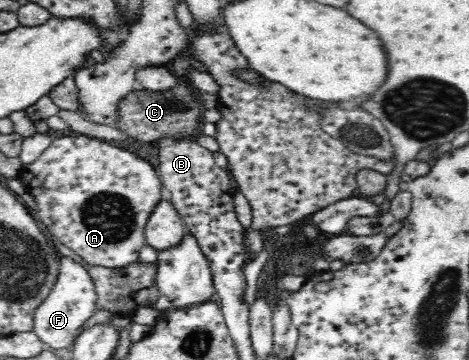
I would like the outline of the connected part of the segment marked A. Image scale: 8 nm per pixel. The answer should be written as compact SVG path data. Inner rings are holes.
M64 135L62 138L56 138L49 142L48 148L44 152L40 152L40 157L32 164L26 164L18 173L18 181L26 189L29 196L34 198L36 204L36 214L40 218L48 230L48 234L62 242L66 248L70 248L72 252L80 256L88 265L104 268L124 268L128 264L132 264L138 260L139 248L146 243L145 228L150 212L159 203L159 200L166 197L163 191L162 182L154 169L154 166L144 159L140 159L138 154L130 152L127 149L114 147L111 143L104 142L88 136L70 137Z

